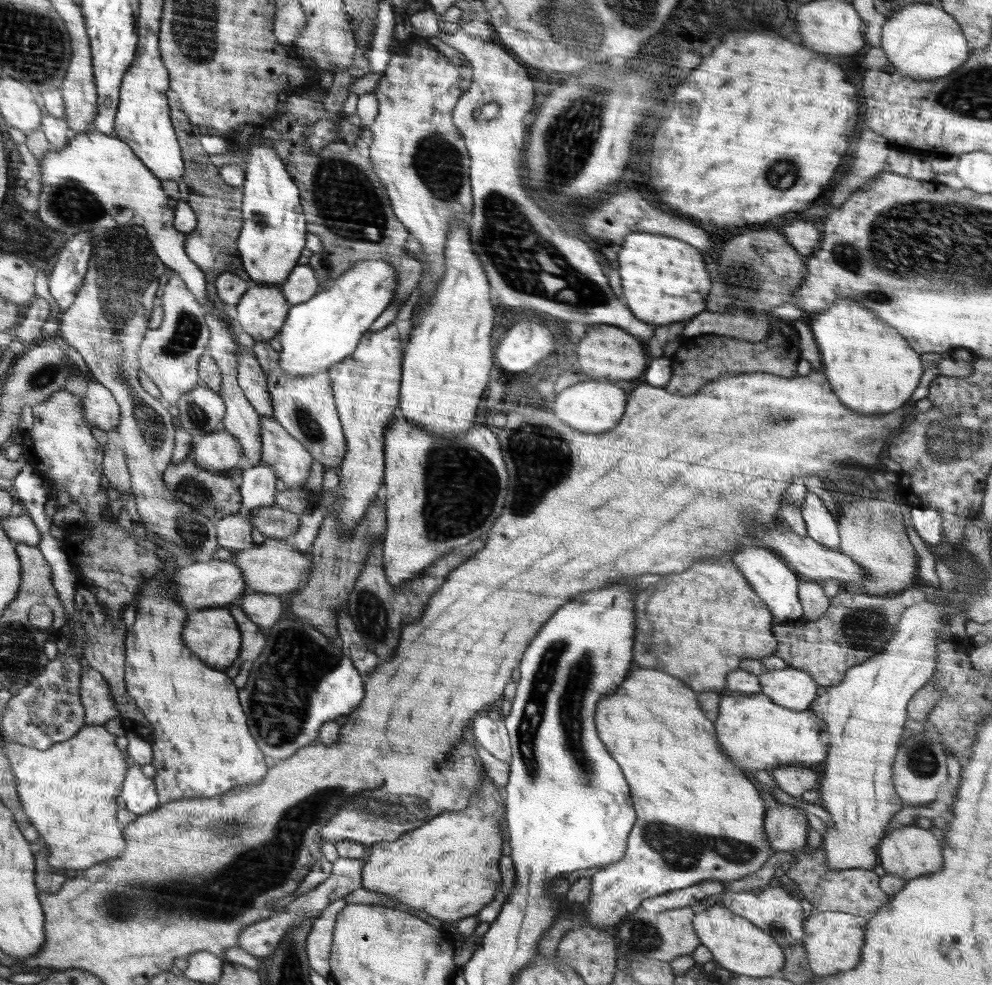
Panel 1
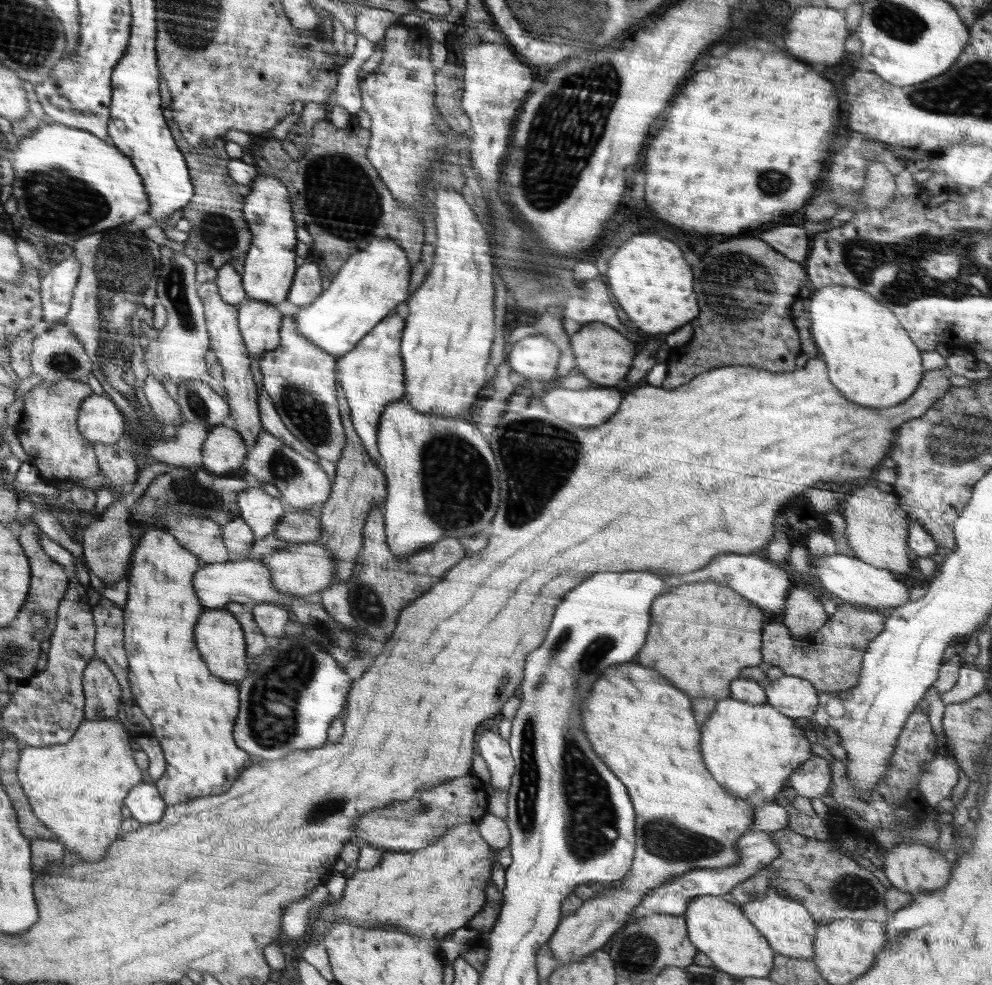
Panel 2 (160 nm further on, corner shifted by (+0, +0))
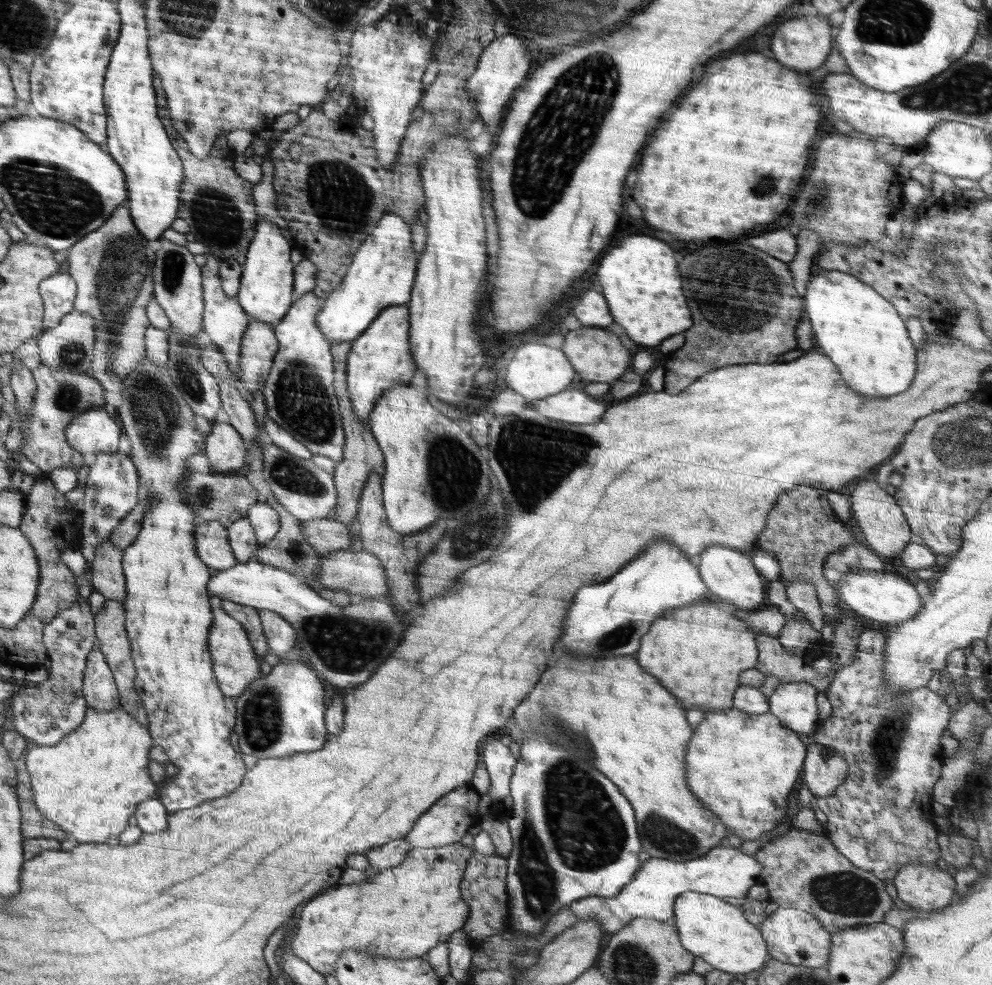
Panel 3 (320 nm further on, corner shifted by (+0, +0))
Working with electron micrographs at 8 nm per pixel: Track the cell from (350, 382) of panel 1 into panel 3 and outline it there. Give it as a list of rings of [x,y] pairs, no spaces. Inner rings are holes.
[[[392,305],[380,311],[372,324],[353,340],[347,358],[346,384],[352,410],[364,426],[368,424],[369,414],[374,410],[378,397],[390,387],[408,386],[415,375],[409,330],[409,308],[406,305]]]

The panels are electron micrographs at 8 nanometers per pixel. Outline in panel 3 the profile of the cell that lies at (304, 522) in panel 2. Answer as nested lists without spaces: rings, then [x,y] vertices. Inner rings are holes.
[[[317,518],[300,520],[302,534],[321,555],[351,549],[352,527],[334,520],[334,518]]]

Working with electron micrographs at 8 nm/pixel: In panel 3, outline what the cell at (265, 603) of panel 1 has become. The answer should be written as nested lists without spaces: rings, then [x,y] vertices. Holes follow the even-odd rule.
[[[260,609],[259,613],[269,651],[276,656],[287,654],[294,648],[297,639],[294,627],[275,612]]]

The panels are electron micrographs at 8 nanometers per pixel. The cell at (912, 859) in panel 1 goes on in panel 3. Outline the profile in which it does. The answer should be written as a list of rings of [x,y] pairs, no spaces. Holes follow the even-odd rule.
[[[905,865],[893,883],[898,898],[920,915],[948,907],[956,892],[955,878],[937,865]]]

